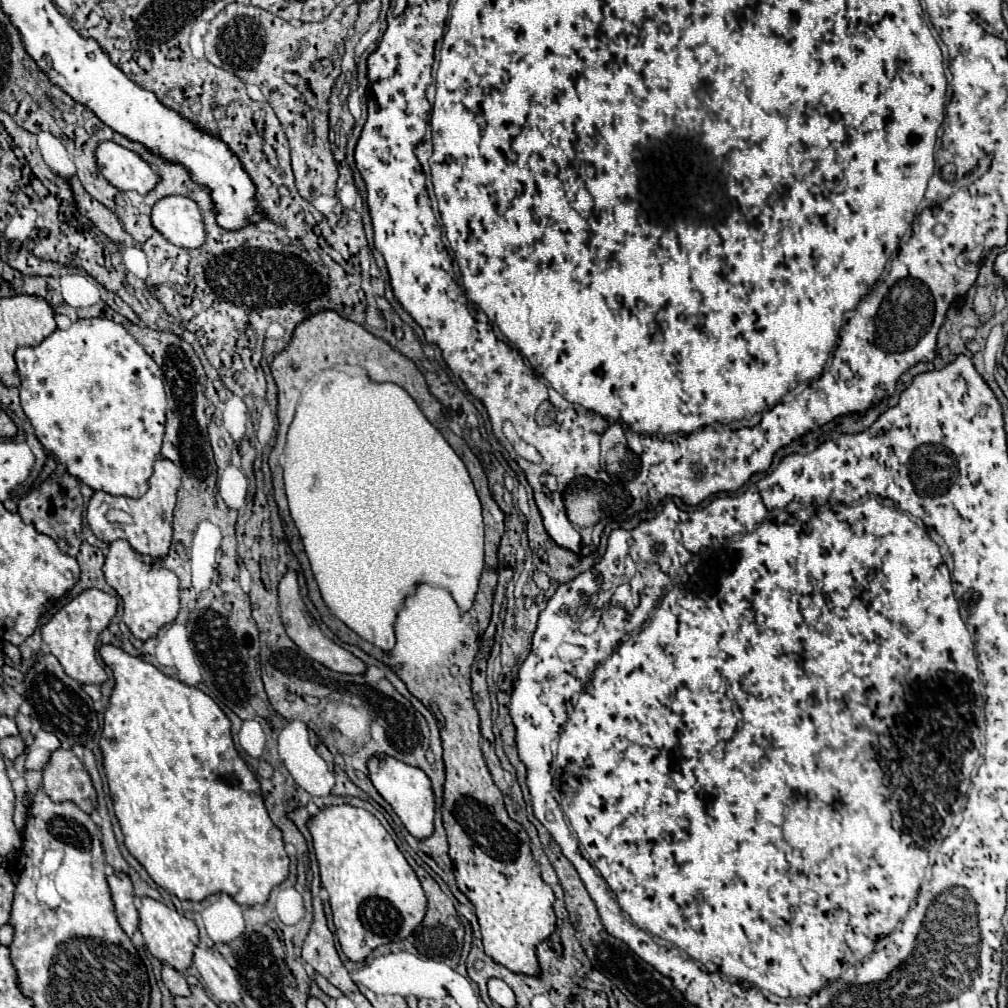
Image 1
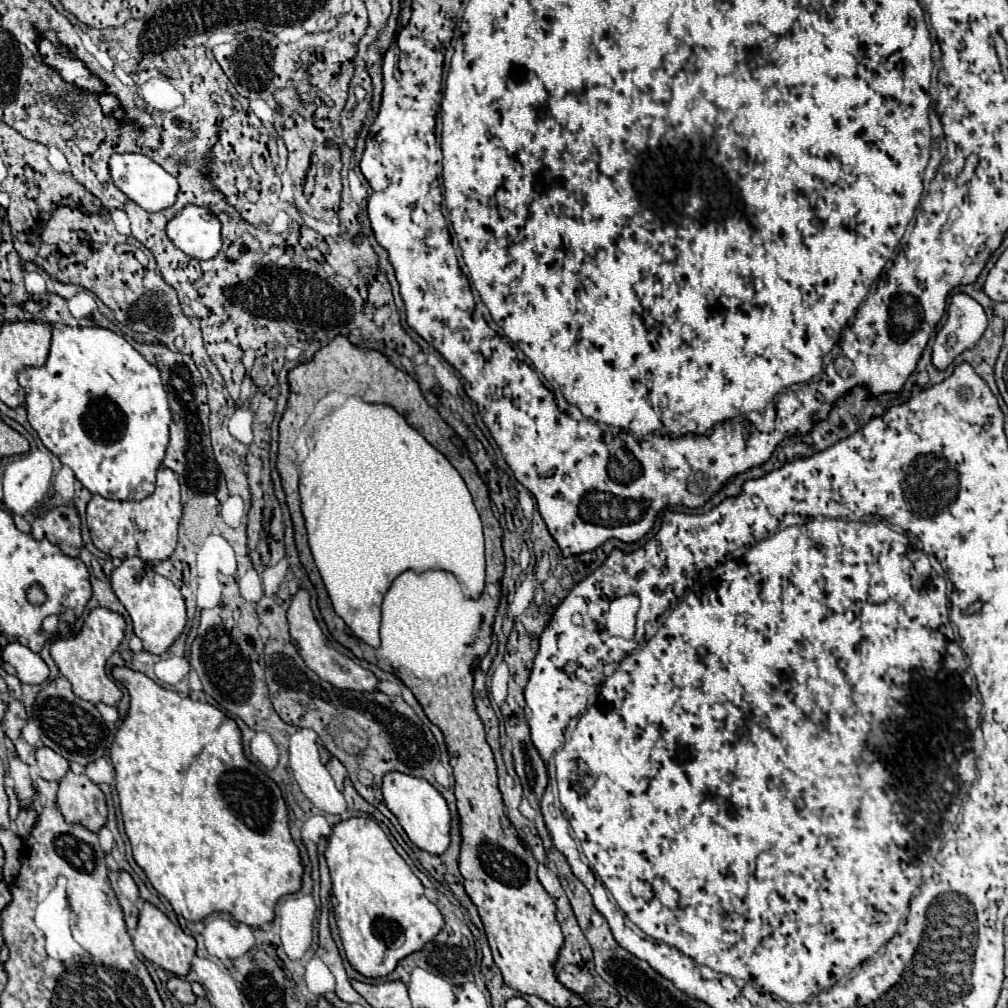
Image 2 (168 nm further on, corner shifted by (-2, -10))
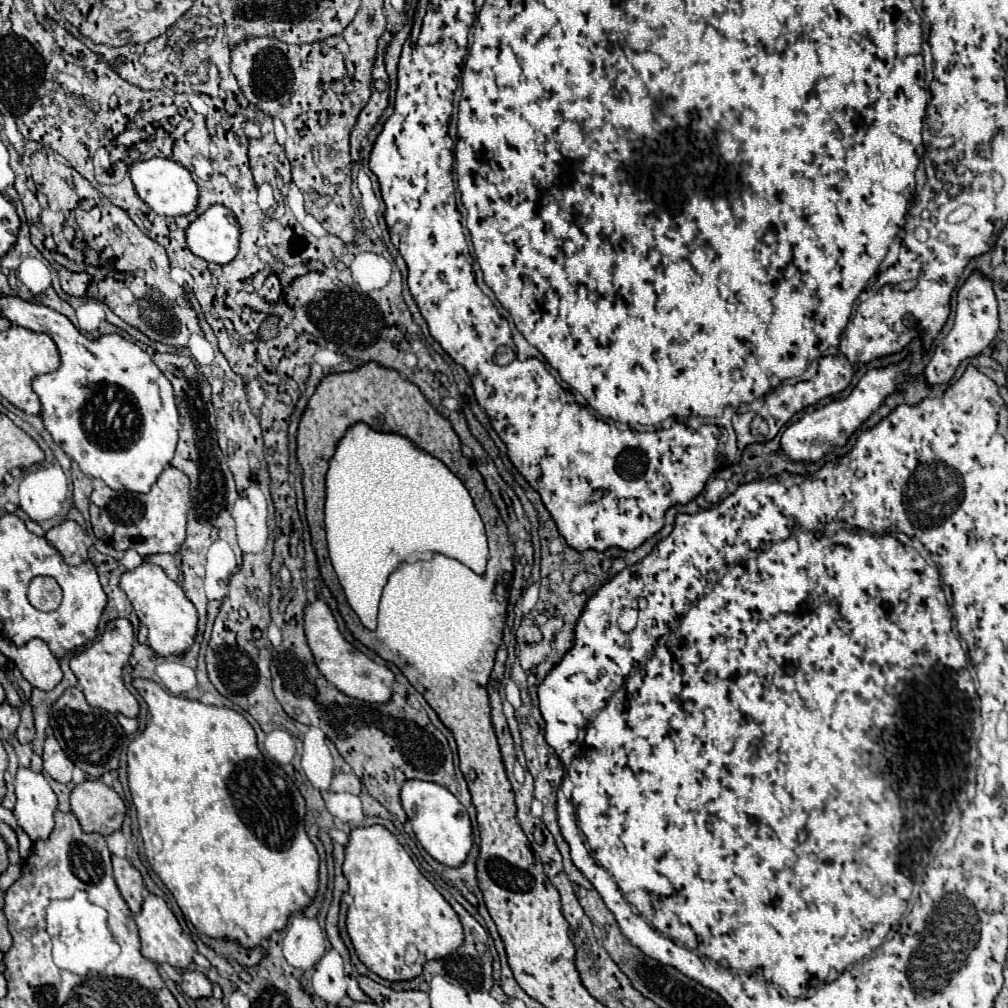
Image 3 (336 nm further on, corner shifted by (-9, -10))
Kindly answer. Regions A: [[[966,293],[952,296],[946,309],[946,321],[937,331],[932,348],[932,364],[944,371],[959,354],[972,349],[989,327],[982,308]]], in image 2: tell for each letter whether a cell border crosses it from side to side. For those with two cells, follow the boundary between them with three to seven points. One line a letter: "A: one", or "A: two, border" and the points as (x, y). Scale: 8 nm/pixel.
A: one

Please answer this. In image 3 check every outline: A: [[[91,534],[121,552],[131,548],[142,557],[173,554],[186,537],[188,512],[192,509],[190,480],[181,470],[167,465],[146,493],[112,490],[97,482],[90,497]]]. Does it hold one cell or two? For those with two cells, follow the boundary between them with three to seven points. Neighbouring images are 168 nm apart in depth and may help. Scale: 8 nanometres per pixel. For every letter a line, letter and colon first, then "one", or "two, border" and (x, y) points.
A: one

